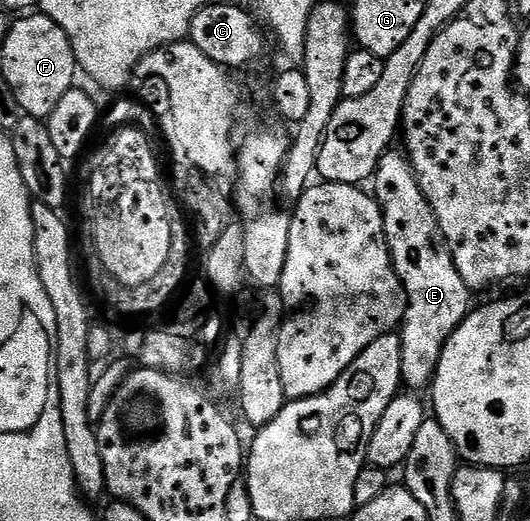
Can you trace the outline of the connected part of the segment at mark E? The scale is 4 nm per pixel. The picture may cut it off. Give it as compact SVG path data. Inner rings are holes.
M387 150L372 176L372 194L382 206L382 220L394 272L402 283L406 310L400 324L402 381L407 388L429 388L446 343L472 310L472 292L454 264L432 213L416 181L410 161L401 150Z

